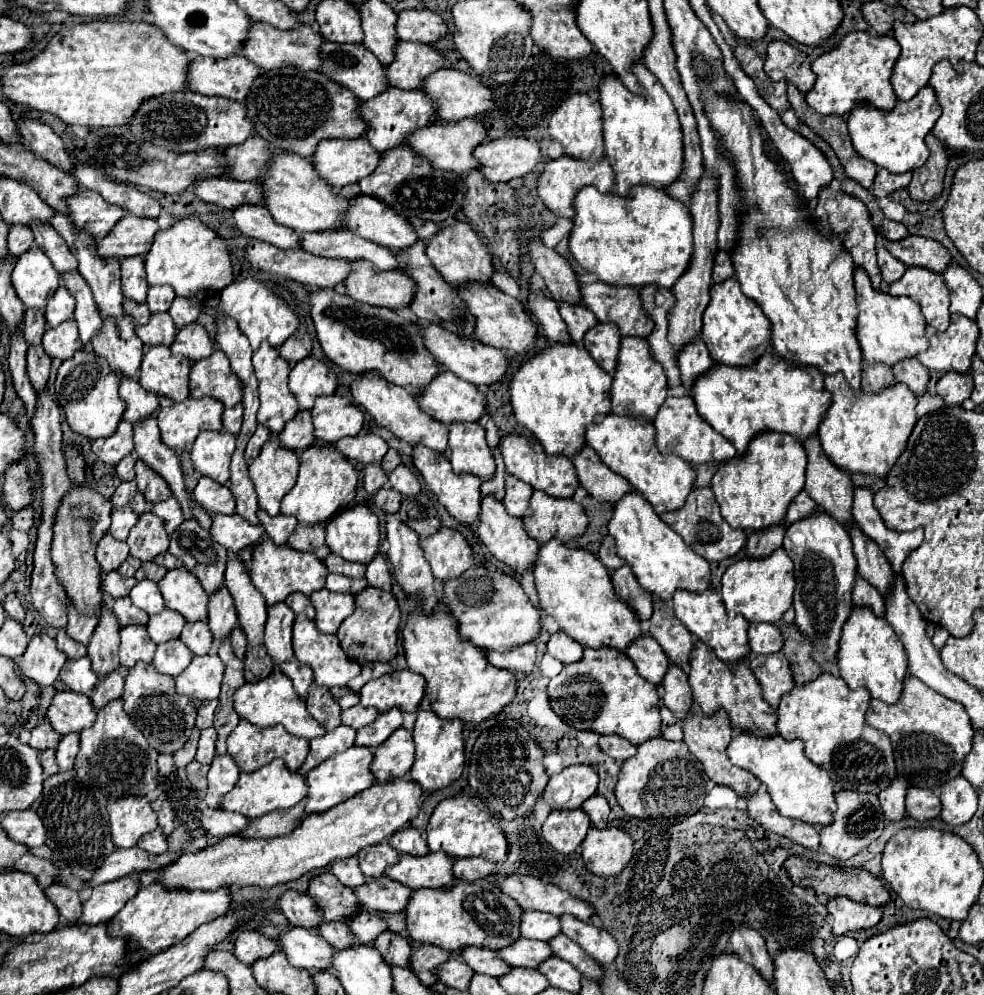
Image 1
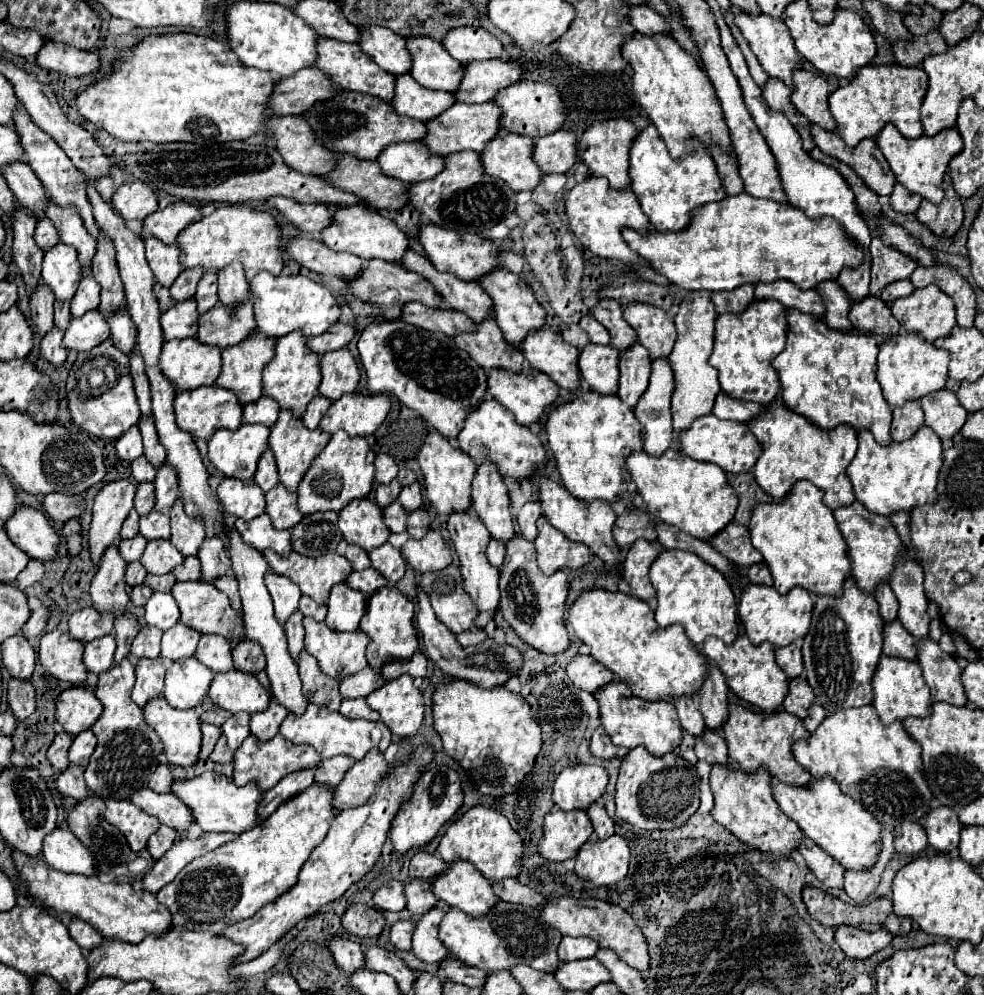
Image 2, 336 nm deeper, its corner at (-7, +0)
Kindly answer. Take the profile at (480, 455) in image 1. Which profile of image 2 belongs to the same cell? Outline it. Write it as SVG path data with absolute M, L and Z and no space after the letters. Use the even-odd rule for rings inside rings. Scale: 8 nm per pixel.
M491 461L479 465L473 479L473 509L491 533L491 539L499 539L503 545L507 545L515 531L509 513L507 485L499 475L501 473Z

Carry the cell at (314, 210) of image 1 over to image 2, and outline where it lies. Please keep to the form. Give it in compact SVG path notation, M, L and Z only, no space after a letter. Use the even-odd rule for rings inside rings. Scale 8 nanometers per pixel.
M349 205L335 209L333 223L321 231L321 241L329 245L333 251L343 251L357 255L361 259L383 259L389 263L401 263L403 253L409 249L407 235L385 215L381 213L369 213L369 209L361 205Z

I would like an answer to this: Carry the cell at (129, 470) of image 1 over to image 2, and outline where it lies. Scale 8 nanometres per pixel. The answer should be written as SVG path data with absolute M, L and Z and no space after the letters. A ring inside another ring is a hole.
M141 455L135 461L131 461L131 473L133 473L133 477L135 477L137 483L141 483L141 481L153 481L155 467L149 461L145 461L145 455Z

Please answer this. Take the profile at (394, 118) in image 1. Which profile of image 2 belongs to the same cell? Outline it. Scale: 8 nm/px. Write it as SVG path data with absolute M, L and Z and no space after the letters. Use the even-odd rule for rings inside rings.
M455 103L447 109L447 113L441 113L439 117L427 121L427 137L425 143L429 145L431 153L451 155L457 151L471 149L475 153L483 153L487 143L497 137L501 125L501 109L493 103L481 103L481 105L469 105L469 103Z

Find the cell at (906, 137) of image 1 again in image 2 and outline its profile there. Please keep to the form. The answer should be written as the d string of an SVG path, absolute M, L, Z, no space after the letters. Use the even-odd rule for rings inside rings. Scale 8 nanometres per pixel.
M885 125L883 131L877 135L877 145L881 149L881 153L885 155L895 179L905 185L911 193L921 195L923 199L931 201L937 205L937 201L943 199L943 175L947 171L947 165L951 161L951 157L955 157L957 153L961 153L963 149L963 139L957 131L957 127L951 127L947 131L941 131L939 137L919 137L919 139L907 139L903 137L895 125Z

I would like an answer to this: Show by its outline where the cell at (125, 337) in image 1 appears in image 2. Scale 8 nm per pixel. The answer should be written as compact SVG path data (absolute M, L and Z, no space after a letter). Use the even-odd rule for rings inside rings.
M99 233L99 237L97 237L97 253L91 261L91 275L101 285L99 311L103 315L109 315L109 313L115 313L117 309L121 309L121 305L125 301L125 293L123 293L123 283L119 277L117 261L115 261L115 249L113 249L111 239L103 233Z

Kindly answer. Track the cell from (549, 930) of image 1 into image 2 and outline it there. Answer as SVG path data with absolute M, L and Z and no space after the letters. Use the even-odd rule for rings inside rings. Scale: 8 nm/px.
M563 937L559 945L559 959L563 963L575 959L591 959L595 957L599 945L589 937Z

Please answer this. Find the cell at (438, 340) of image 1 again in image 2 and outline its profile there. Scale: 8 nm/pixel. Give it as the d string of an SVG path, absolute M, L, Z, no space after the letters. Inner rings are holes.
M493 369L487 371L489 373L489 395L495 397L501 405L505 405L517 419L519 425L529 427L533 423L537 423L541 419L541 415L545 413L547 407L551 407L559 395L559 387L541 371L537 369L525 369L523 373L511 373L511 371L503 371L503 369Z

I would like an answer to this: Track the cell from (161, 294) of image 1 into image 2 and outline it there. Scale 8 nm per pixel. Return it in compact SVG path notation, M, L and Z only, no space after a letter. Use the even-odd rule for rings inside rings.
M185 269L177 279L175 283L171 285L171 295L175 301L185 301L185 299L191 299L197 291L197 283L199 279L203 277L205 269Z

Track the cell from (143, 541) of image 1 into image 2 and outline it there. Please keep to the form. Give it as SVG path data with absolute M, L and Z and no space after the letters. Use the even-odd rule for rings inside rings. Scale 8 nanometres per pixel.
M157 539L157 541L149 541L141 557L141 563L151 575L165 575L183 563L183 555L175 549L175 545L171 545L171 541Z

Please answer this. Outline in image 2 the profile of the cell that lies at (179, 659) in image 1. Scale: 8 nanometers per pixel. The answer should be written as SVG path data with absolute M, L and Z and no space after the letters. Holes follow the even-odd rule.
M195 657L179 659L167 669L163 697L175 709L195 709L203 703L213 675L215 673L195 661Z

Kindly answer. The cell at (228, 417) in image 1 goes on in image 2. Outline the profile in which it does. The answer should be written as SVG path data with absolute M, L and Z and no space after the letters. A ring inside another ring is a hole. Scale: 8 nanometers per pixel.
M261 395L255 403L243 407L243 421L245 423L261 423L265 427L273 427L279 415L279 405L271 401L271 397Z

